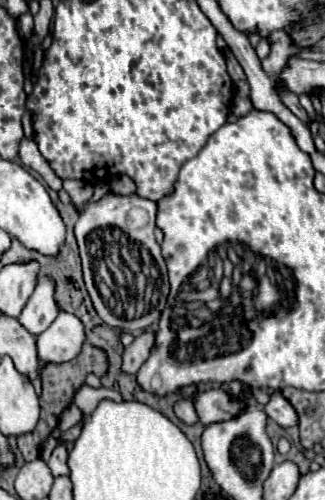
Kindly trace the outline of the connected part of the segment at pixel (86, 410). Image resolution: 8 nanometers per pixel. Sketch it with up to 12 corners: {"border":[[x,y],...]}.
{"border":[[84,385],[74,395],[74,405],[88,417],[102,399],[122,401],[106,387]]}

